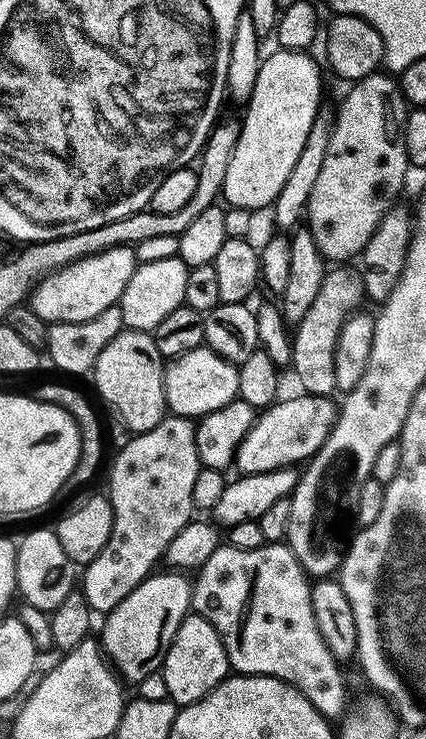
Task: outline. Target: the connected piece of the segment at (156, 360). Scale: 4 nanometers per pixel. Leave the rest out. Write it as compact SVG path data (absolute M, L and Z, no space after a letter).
M125 330L98 358L94 381L101 398L120 415L129 433L139 434L154 430L169 415L165 371L166 361L158 350L155 335Z

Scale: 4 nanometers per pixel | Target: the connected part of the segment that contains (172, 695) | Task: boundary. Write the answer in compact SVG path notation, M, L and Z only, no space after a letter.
M195 614L185 615L183 619L181 629L178 630L169 653L166 654L162 669L168 687L168 699L177 706L198 703L199 700L210 695L230 675L226 646L218 630L214 630L214 626L206 622L206 618Z

